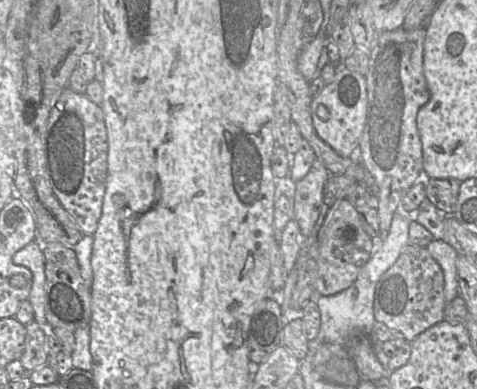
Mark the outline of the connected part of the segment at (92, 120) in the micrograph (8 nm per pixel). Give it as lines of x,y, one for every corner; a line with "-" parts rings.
65,88
47,123
46,158
54,193
84,235
93,236
107,189
108,132
102,106

